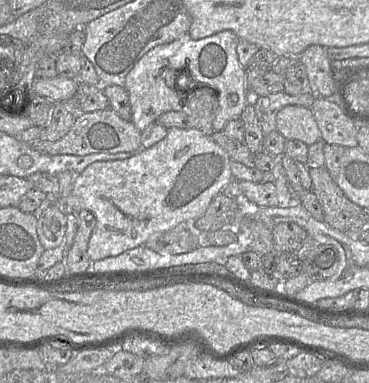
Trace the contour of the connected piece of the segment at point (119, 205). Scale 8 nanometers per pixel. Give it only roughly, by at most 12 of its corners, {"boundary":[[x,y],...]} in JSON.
{"boundary":[[196,128],[98,161],[56,199],[93,262],[194,222],[233,179]]}

